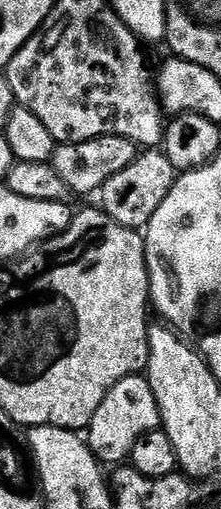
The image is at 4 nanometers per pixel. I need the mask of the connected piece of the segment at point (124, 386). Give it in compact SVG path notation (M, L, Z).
M142 375L125 377L108 391L108 395L104 395L104 403L96 407L96 415L92 415L84 430L84 440L103 466L118 467L129 458L139 439L159 428L161 423L160 407L156 395L152 395L149 380Z

